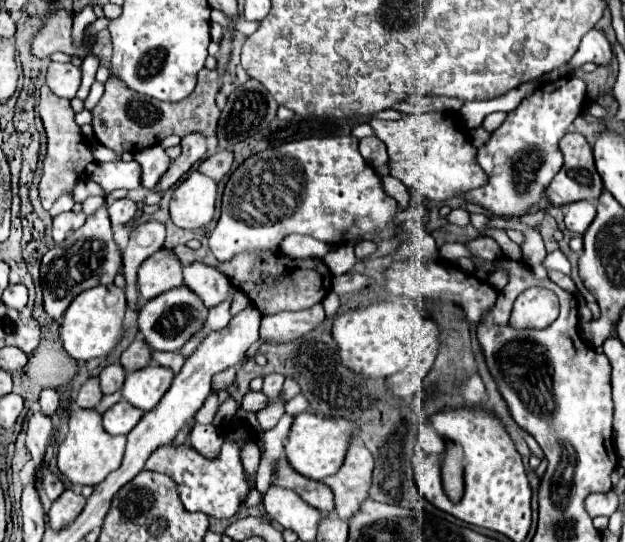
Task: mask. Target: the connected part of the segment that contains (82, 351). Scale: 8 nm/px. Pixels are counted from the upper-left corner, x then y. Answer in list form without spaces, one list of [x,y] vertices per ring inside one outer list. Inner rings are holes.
[[[114,284],[96,286],[96,288],[82,292],[68,306],[68,310],[64,312],[64,316],[60,320],[60,340],[62,340],[64,350],[78,362],[108,356],[116,348],[118,336],[122,334],[124,312],[126,312],[124,290]]]

